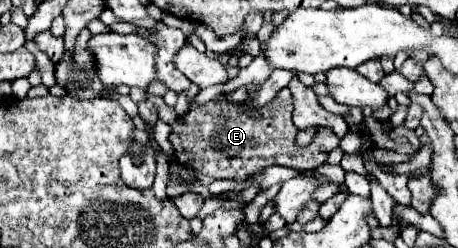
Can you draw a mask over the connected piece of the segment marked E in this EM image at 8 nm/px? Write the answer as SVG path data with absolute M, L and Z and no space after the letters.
M282 89L268 105L264 105L260 109L262 119L252 119L248 115L244 115L240 111L240 105L232 105L232 103L204 103L196 109L190 109L184 117L180 117L174 125L172 125L172 147L174 147L174 155L176 155L176 163L182 167L188 167L196 173L198 181L202 181L204 185L210 185L214 179L246 179L250 173L258 173L264 171L270 165L282 165L282 167L292 167L292 169L316 169L318 165L322 165L328 157L328 153L336 147L340 147L340 139L334 135L332 129L320 127L314 135L314 139L306 145L300 147L296 143L296 135L298 135L298 127L292 123L292 111L294 111L294 99L290 89Z

